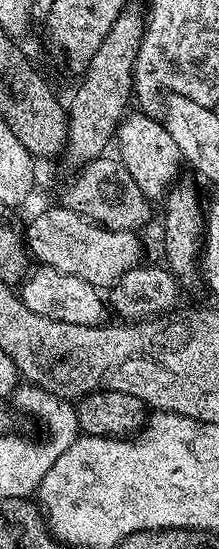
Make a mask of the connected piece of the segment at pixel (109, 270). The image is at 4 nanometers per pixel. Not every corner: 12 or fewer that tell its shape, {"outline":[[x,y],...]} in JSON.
{"outline":[[60,205],[25,227],[40,264],[98,289],[142,262],[131,231]]}

